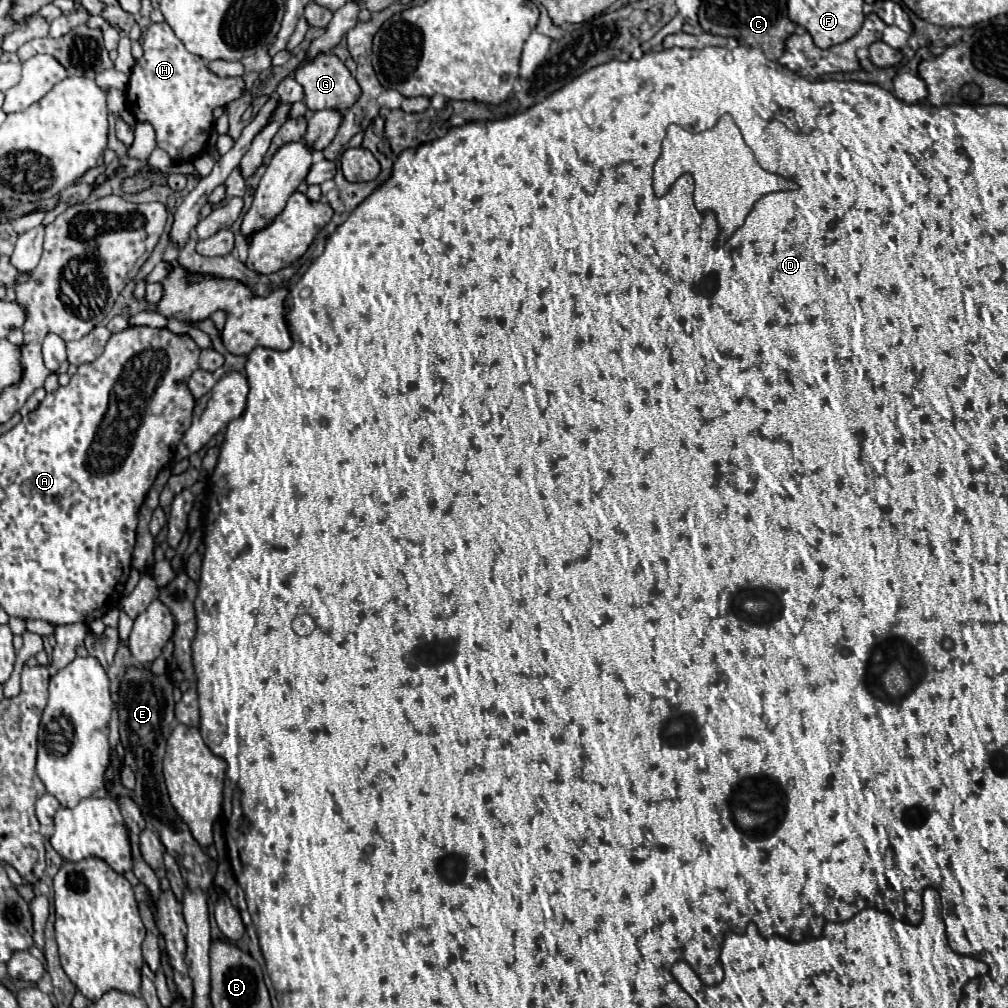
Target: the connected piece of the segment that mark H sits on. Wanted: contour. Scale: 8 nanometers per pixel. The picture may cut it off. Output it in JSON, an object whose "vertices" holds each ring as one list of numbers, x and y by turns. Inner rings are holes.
{"vertices":[[152,23,144,37,144,55,136,61,130,75,130,85,126,93,126,107,132,111,136,121,148,121,156,131,158,147,162,147,174,161,194,161,208,147,208,137,214,127,212,111,224,107,244,93,242,77,218,77,198,55,186,51,184,43,174,35,168,23]]}

